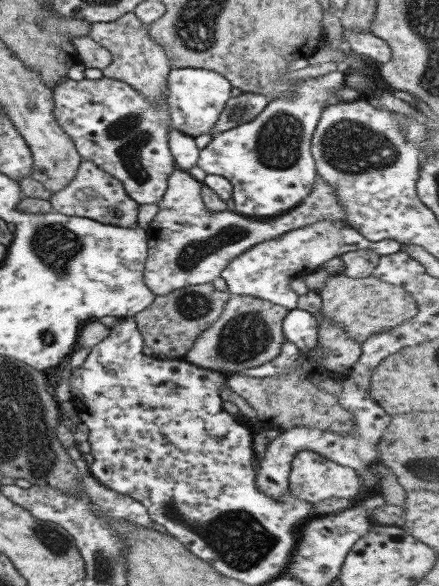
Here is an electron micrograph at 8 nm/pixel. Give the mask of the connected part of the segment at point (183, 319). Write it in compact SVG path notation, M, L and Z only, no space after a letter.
M212 283L178 288L169 294L156 296L146 309L134 316L137 328L141 333L143 345L151 348L154 352L153 356L159 359L183 359L187 352L191 350L193 343L199 338L199 335L221 316L223 309L228 306L230 297L231 293L229 291L219 291L213 287Z

